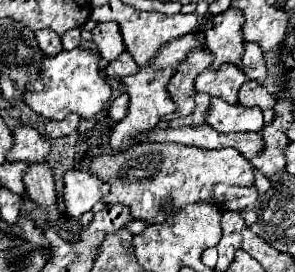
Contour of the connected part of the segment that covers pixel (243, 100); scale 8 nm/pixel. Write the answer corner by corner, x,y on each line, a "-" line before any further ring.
246,81
242,85
240,95
238,95
238,103
246,105
246,107
260,107
264,111
264,123
272,123
276,97
272,93
268,93
266,87
260,85
258,81

